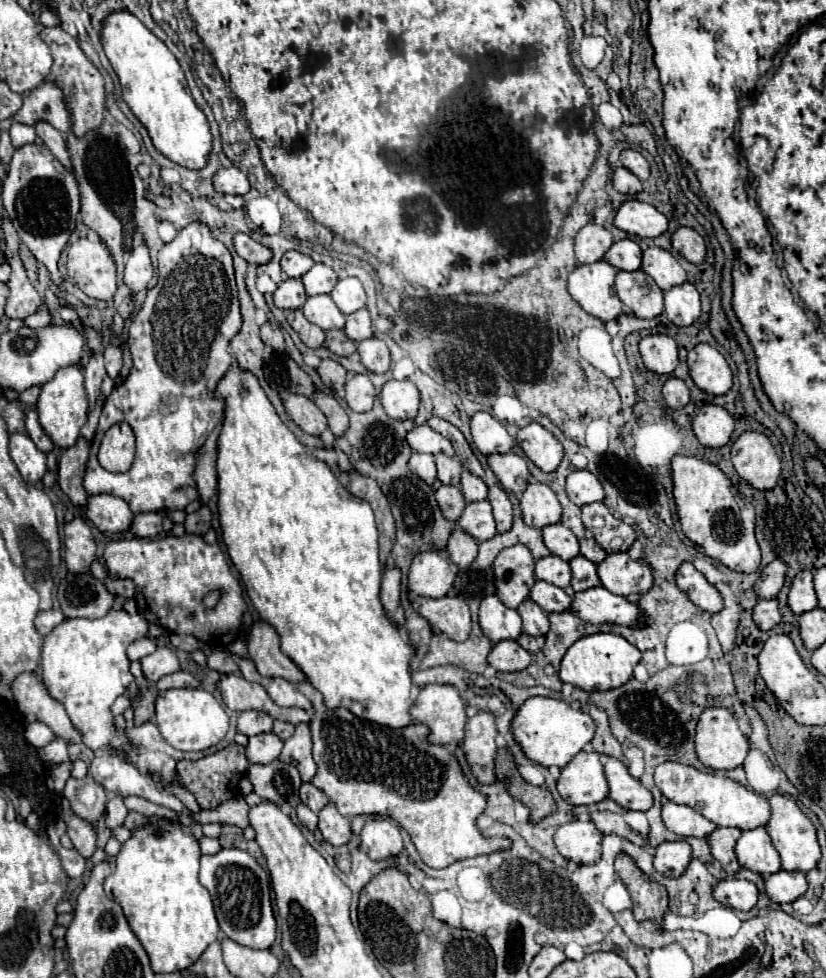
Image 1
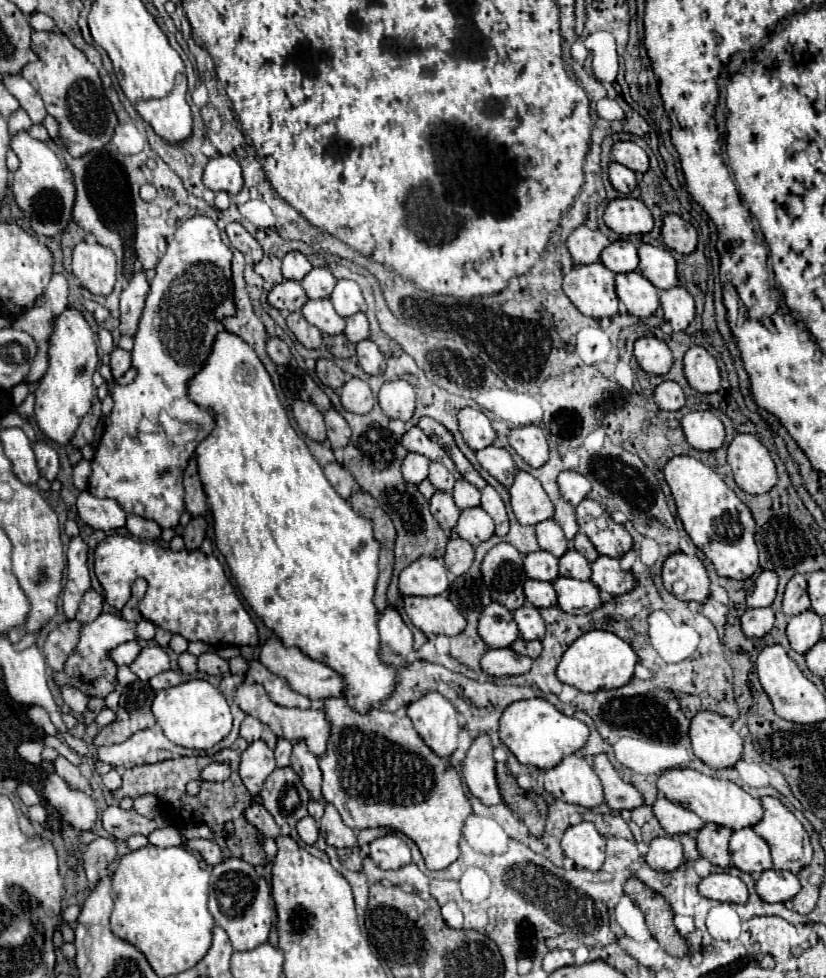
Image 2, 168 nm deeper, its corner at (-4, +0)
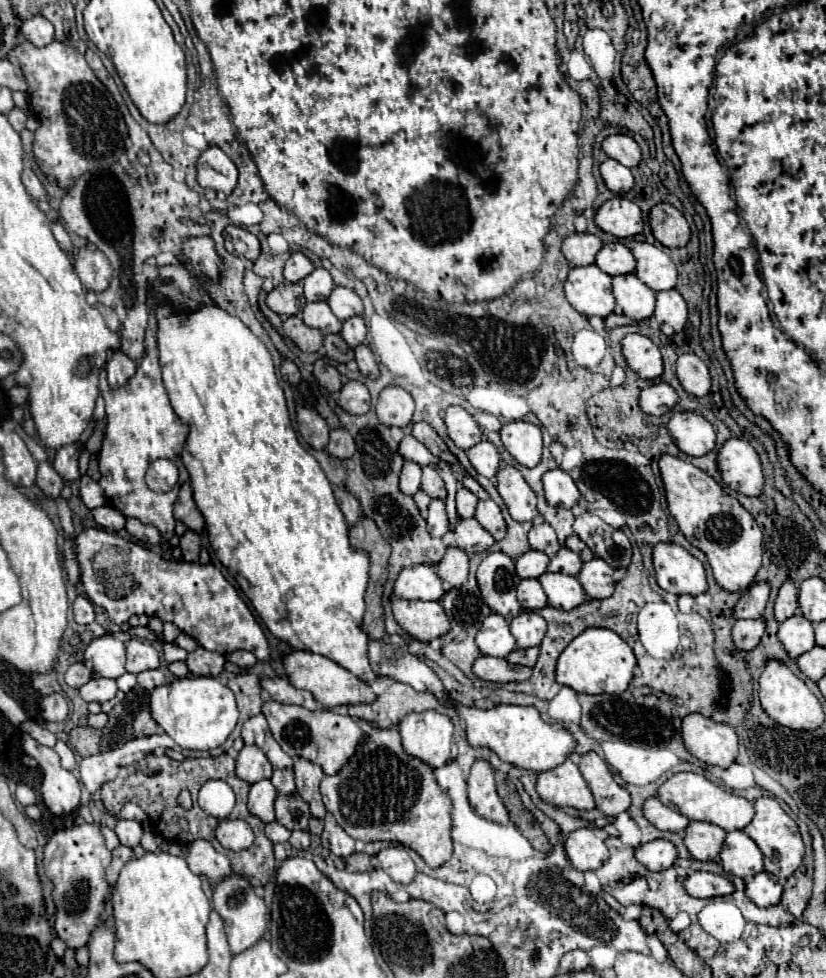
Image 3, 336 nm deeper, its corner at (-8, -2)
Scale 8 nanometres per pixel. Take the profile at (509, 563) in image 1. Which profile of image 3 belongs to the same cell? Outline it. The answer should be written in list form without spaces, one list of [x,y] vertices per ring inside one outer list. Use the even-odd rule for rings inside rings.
[[[502,552],[488,554],[476,572],[480,594],[492,612],[502,614],[508,622],[522,612],[516,600],[516,586],[520,582],[514,560]]]

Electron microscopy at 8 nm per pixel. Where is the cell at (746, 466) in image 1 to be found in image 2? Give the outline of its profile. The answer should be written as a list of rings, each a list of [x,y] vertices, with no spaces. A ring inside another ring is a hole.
[[[738,434],[728,446],[728,466],[736,484],[748,494],[770,492],[776,482],[776,466],[768,448],[752,434]]]

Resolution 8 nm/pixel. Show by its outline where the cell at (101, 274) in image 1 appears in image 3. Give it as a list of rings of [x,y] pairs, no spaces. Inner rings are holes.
[[[80,248],[80,252],[74,258],[74,270],[82,284],[92,292],[104,292],[112,278],[108,258],[94,248]]]

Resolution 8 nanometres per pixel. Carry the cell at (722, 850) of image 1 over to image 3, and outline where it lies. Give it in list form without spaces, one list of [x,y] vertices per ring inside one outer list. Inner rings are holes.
[[[690,822],[684,830],[684,844],[694,860],[714,860],[722,848],[726,832],[710,822]]]

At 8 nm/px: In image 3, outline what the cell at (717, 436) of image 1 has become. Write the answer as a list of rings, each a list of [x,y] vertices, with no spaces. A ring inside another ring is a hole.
[[[676,412],[668,420],[668,430],[686,456],[704,456],[716,446],[712,424],[696,412]]]

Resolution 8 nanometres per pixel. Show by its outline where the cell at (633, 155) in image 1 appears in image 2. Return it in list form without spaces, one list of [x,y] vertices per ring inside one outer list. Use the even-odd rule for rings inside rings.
[[[616,142],[612,146],[612,156],[616,162],[628,166],[634,172],[646,172],[650,166],[646,152],[634,142]]]

